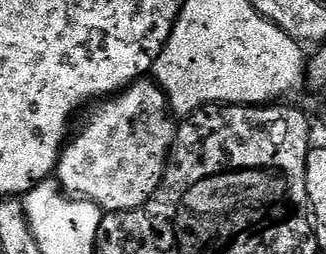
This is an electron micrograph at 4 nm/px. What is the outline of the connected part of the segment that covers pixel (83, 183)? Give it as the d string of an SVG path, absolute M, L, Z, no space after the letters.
M140 79L123 92L100 100L92 109L95 110L87 126L63 146L57 170L58 182L64 193L76 199L92 201L104 213L120 213L141 207L163 182L171 148L175 145L177 121L172 114L171 104L167 102L167 94L154 80Z

